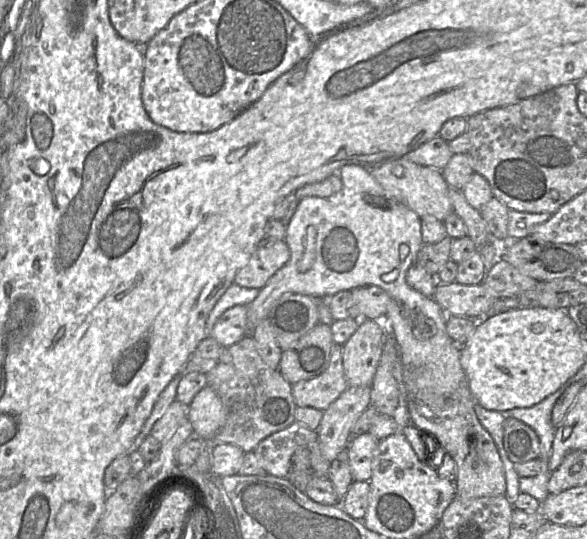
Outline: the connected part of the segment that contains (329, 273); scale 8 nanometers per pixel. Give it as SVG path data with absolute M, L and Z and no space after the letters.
M344 165L339 169L337 175L342 181L342 188L340 191L327 198L310 196L305 197L299 201L295 213L293 214L289 224L286 226L286 234L284 238L284 241L286 242L290 250L290 259L282 268L274 273L274 275L269 279L266 285L262 289L260 289L258 296L253 300L251 304L247 306L248 334L250 334L263 319L268 318L275 301L278 300L285 293L298 293L311 297L328 299L329 297L335 295L340 291L353 290L358 287L378 286L385 290L390 296L390 303L388 305L387 313L383 322L386 325L387 331L393 336L398 345L398 349L400 350L400 359L403 366L425 368L426 370L431 371L433 374L433 393L439 395L440 397L465 398L466 400L474 400L468 386L466 374L460 363L461 345L456 344L449 337L446 331L446 322L448 317L447 314L433 297L427 297L423 295L422 293L410 287L406 282L406 273L409 267L416 262L418 253L424 244L421 235L420 217L413 210L397 202L390 209L389 207L387 207L387 201L385 202L385 204L376 202L377 205L383 207L373 207L369 203L367 203L365 201L365 198L367 196L385 195L385 190L370 174L370 172L362 166Z

